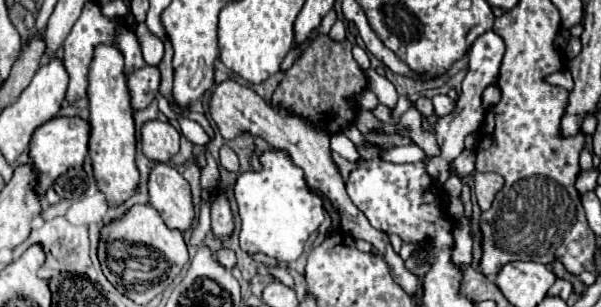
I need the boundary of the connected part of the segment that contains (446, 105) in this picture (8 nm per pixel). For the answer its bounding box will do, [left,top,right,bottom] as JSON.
[433,94,455,116]

